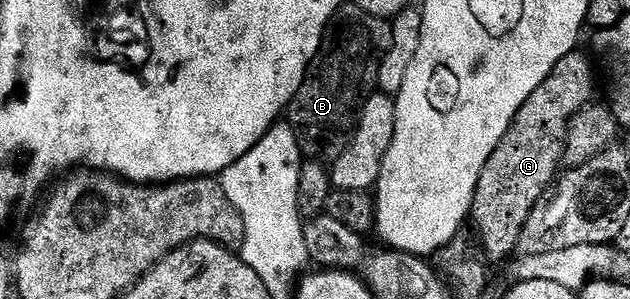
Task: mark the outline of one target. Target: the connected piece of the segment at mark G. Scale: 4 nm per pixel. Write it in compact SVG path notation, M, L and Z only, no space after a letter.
M572 52L561 60L557 60L553 72L543 81L541 88L537 88L537 92L533 92L533 96L529 96L529 100L525 100L525 104L521 104L513 124L509 124L509 132L505 132L501 144L497 144L493 156L489 156L489 160L477 180L469 222L474 233L481 239L483 253L488 259L496 258L497 261L506 263L518 251L519 231L523 229L525 214L515 206L535 208L544 201L545 195L552 189L553 183L560 173L563 148L567 144L567 129L573 116L578 110L584 110L585 107L592 105L594 98L591 97L595 94L596 67L593 62L593 67L591 67L590 60L579 53Z

